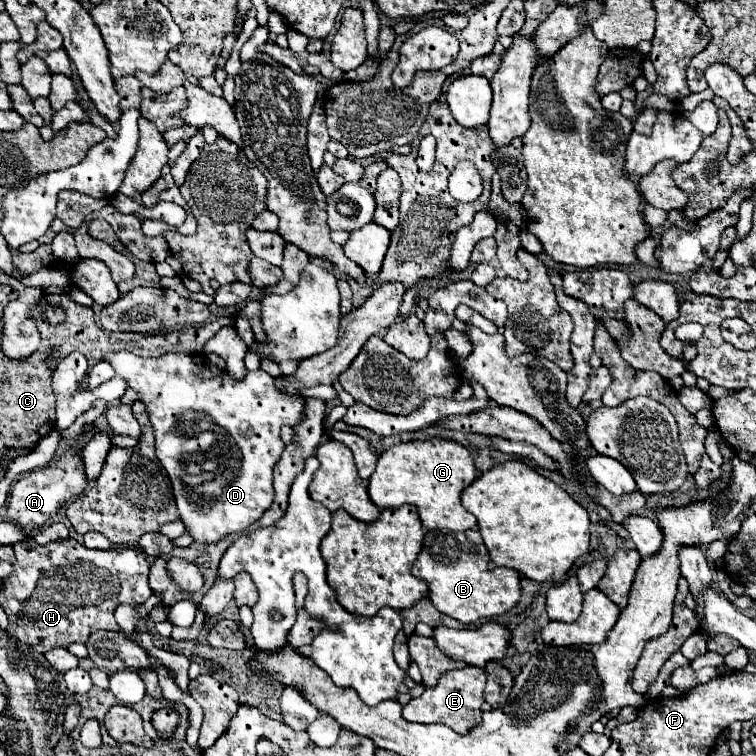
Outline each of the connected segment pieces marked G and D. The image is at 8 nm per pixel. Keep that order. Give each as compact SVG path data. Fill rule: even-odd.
M445 438L411 440L395 444L379 456L367 490L369 498L379 508L401 508L403 504L413 504L417 506L425 528L447 528L461 532L467 528L477 528L477 520L461 506L459 500L461 490L467 488L477 474L475 460L463 444Z
M113 352L113 354L107 354L105 356L107 362L113 364L115 372L121 376L121 378L127 378L127 384L129 388L133 388L137 394L139 394L139 400L147 406L147 412L149 412L149 422L153 426L153 432L155 432L155 448L157 448L157 458L159 462L163 464L163 468L167 470L169 478L171 478L171 484L173 484L173 494L175 494L175 502L177 502L177 508L179 508L179 514L181 514L181 520L185 522L187 530L193 534L193 538L197 542L217 542L221 540L223 536L231 534L231 532L239 532L239 530L245 530L247 526L251 526L255 520L259 520L263 516L263 512L271 506L273 502L273 466L277 464L277 460L281 458L281 452L283 452L283 440L281 440L281 426L299 426L305 418L305 398L303 396L295 396L295 394L287 394L287 392L281 392L273 378L265 372L265 370L255 370L255 372L247 372L247 376L243 380L235 380L227 374L227 370L221 370L217 366L213 366L209 362L209 358L205 354L163 354L159 358L141 358L141 356L135 356L131 352ZM199 414L207 416L209 418L209 426L207 430L203 430L199 426Z

